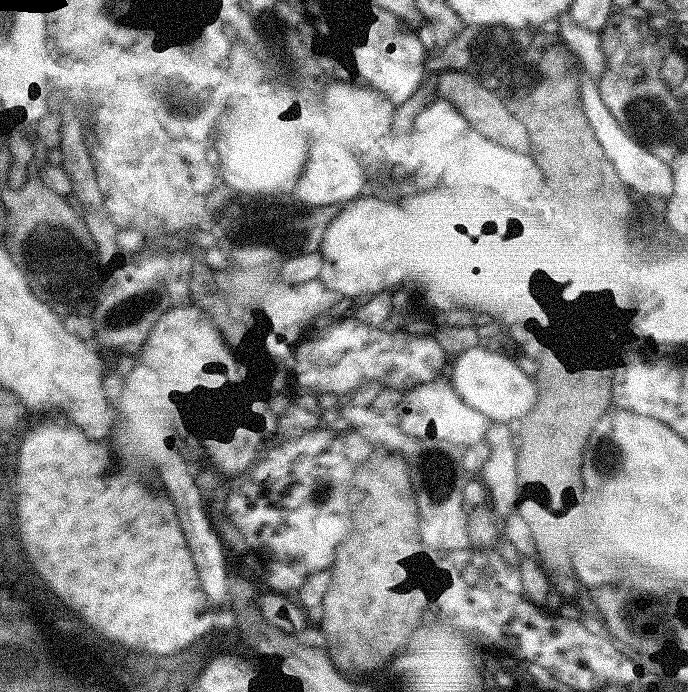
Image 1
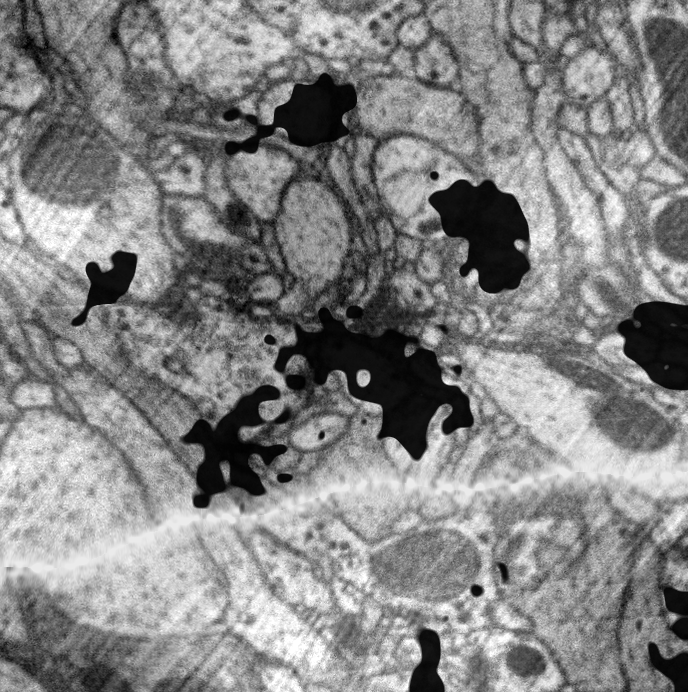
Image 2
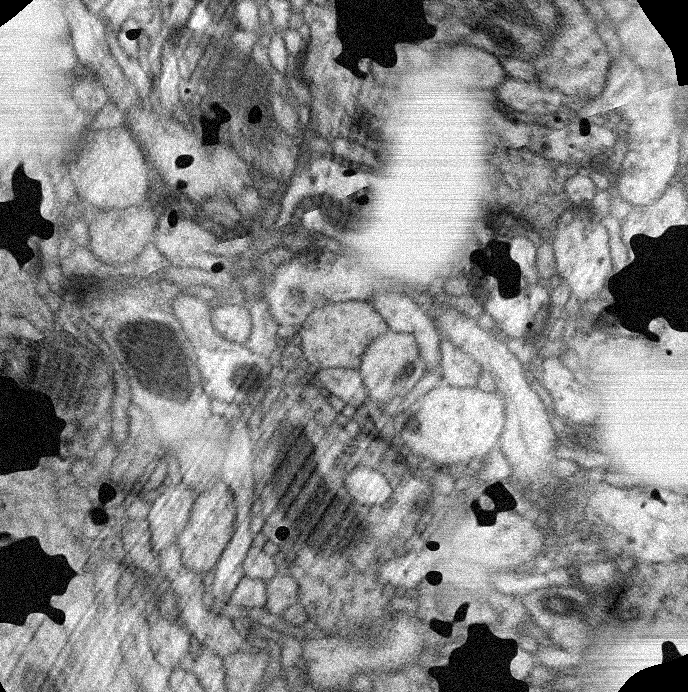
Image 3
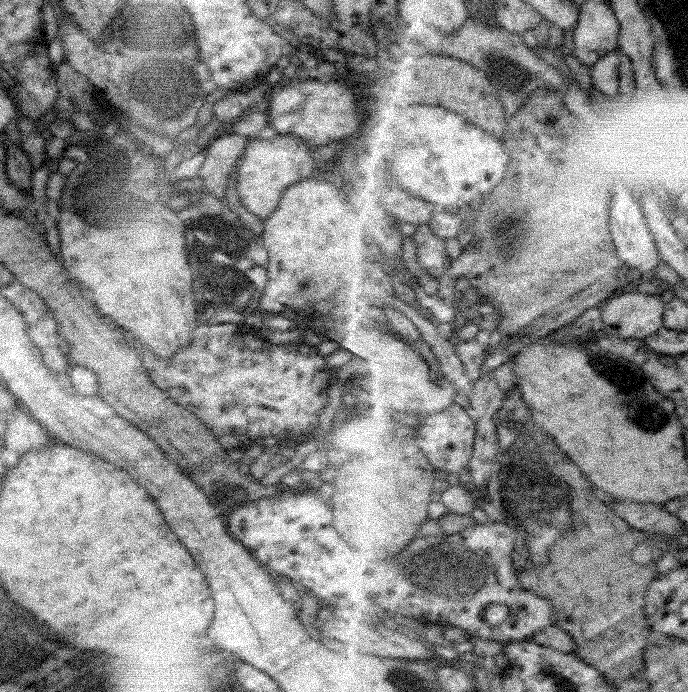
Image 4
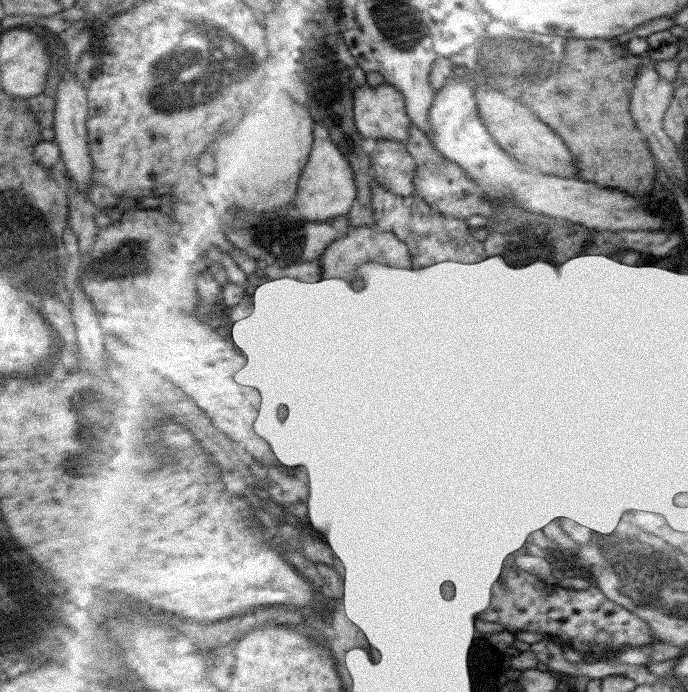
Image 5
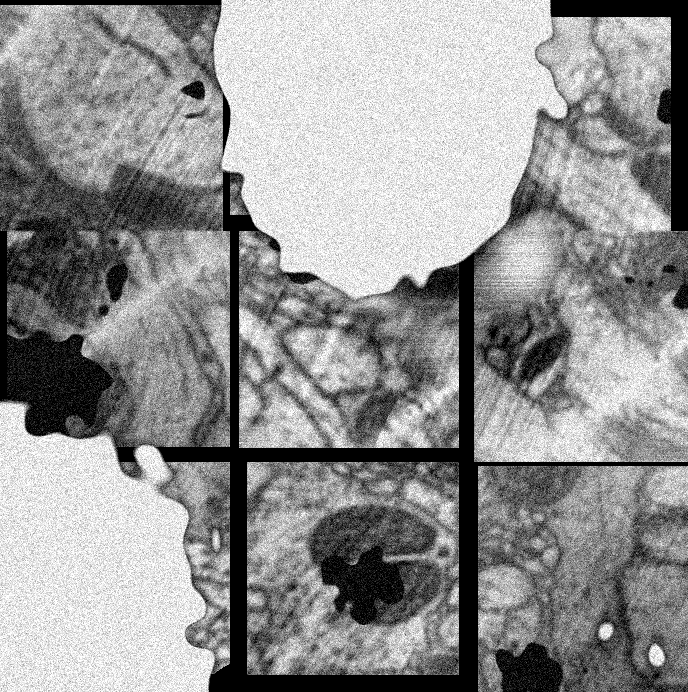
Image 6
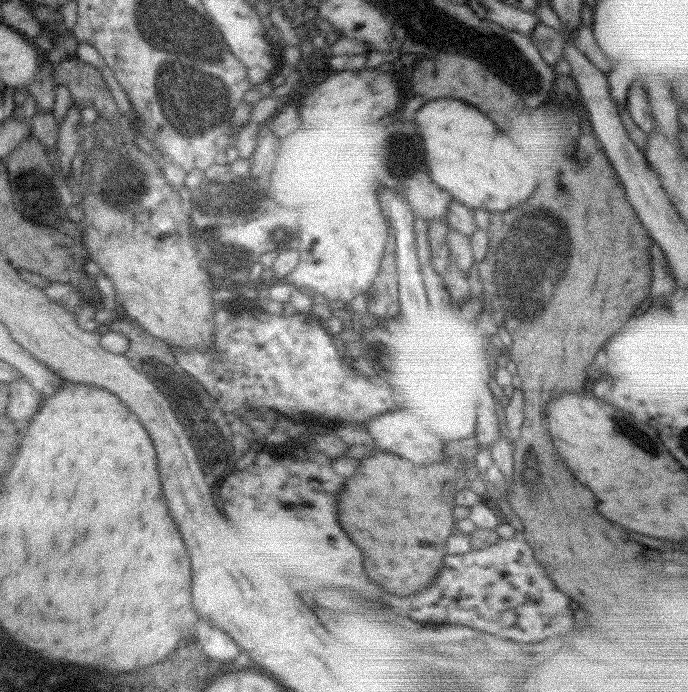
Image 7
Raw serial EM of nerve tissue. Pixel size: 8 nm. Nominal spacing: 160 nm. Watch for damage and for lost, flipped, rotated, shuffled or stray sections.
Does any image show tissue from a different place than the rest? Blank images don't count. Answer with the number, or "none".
3

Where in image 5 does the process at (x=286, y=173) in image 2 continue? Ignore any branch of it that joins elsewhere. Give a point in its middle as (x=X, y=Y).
(x=328, y=185)

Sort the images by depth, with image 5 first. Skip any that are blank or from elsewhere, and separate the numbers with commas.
5, 1, 6, 7, 4, 2

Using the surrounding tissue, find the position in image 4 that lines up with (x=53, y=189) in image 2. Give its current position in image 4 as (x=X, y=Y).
(x=91, y=210)

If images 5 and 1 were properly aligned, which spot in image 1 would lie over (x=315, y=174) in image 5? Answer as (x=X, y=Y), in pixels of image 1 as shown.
(x=326, y=168)

